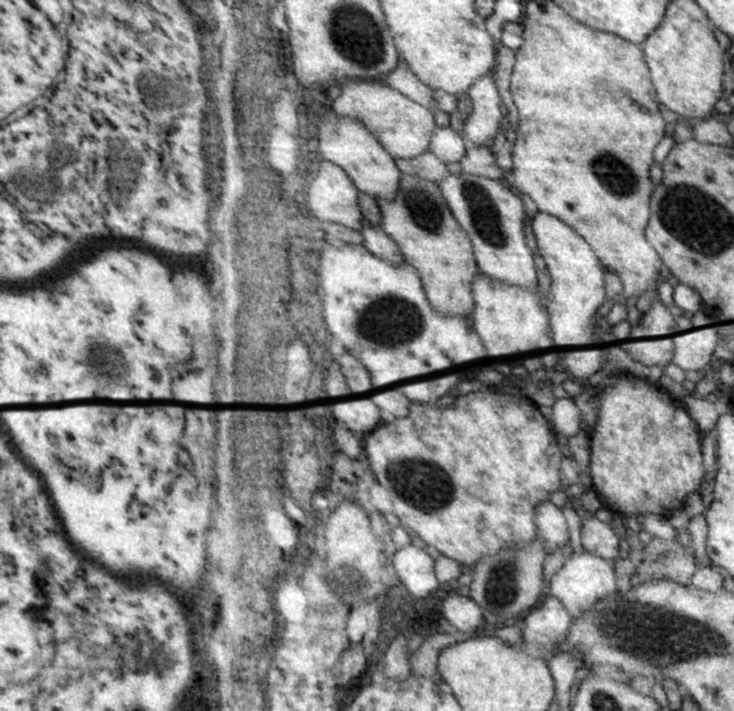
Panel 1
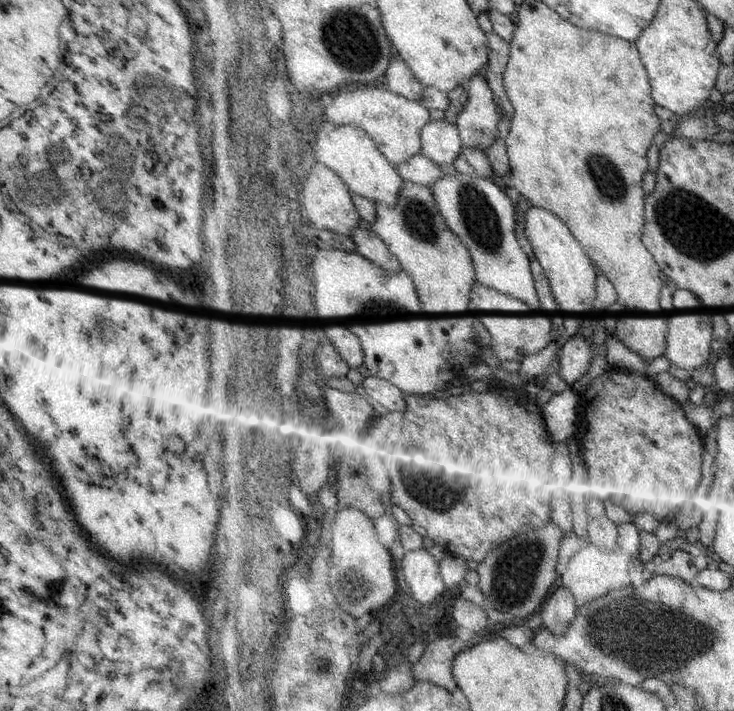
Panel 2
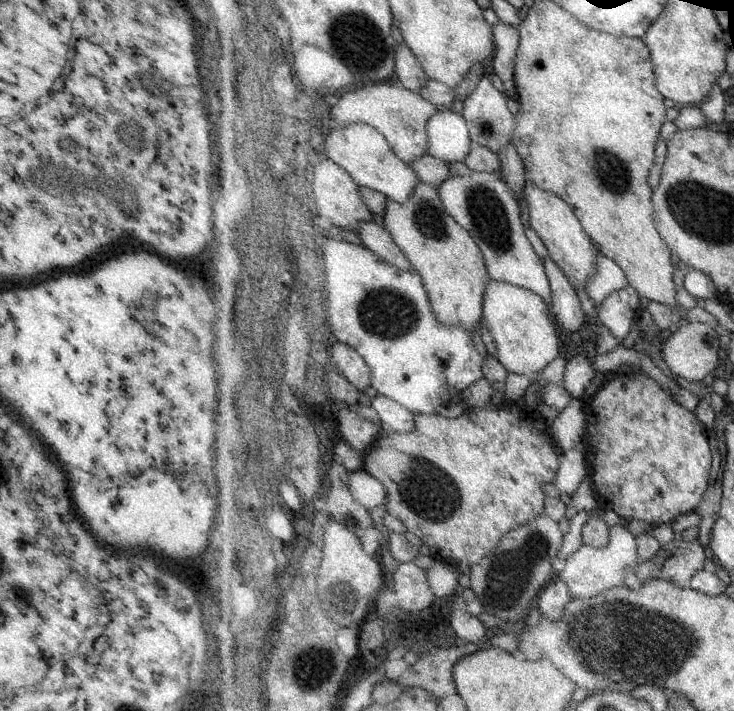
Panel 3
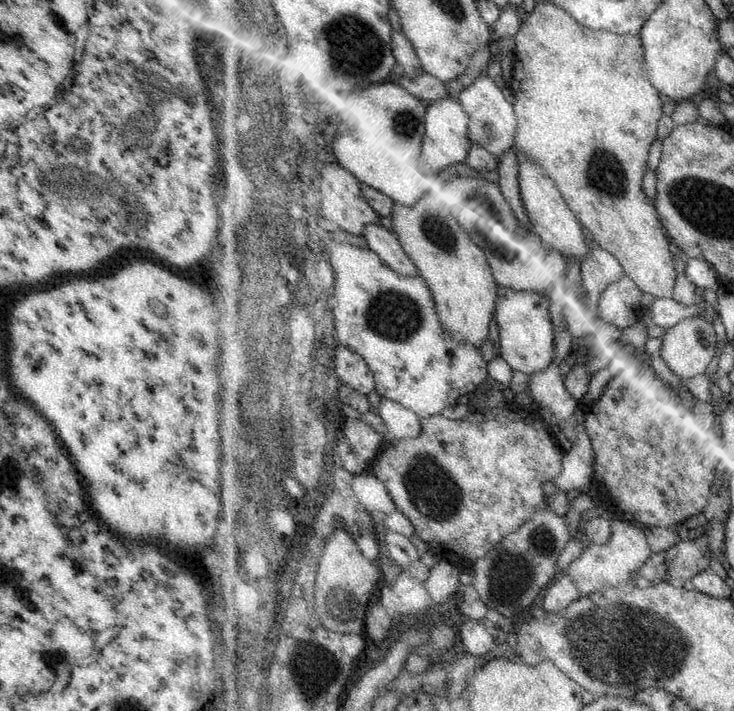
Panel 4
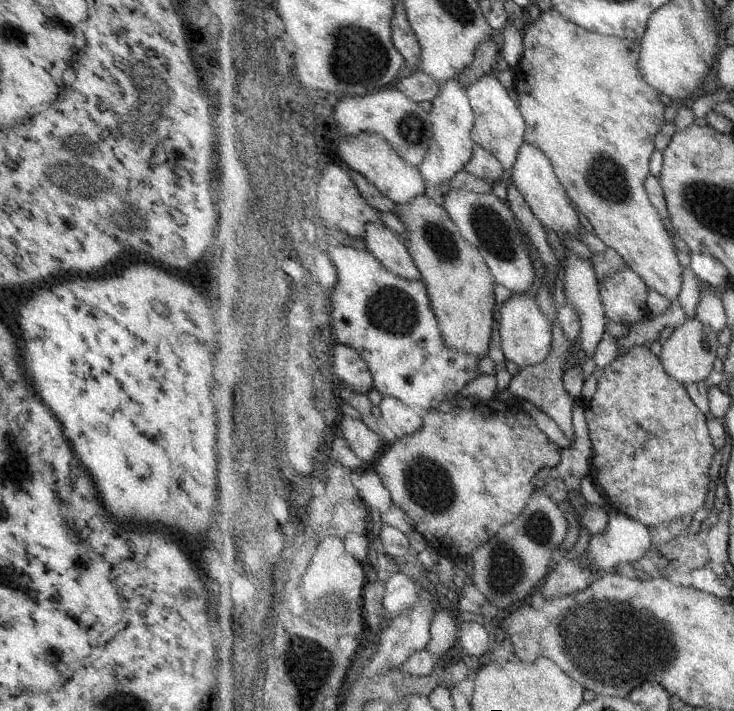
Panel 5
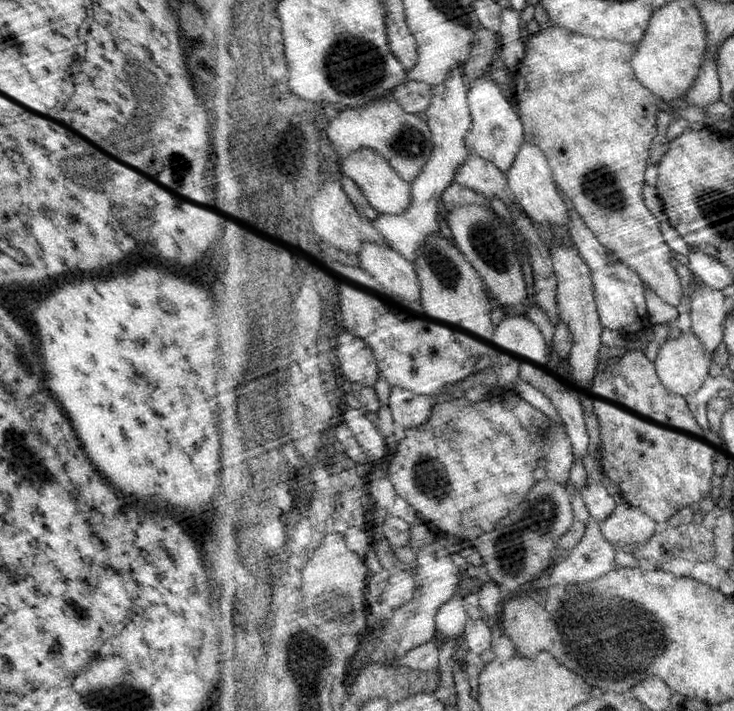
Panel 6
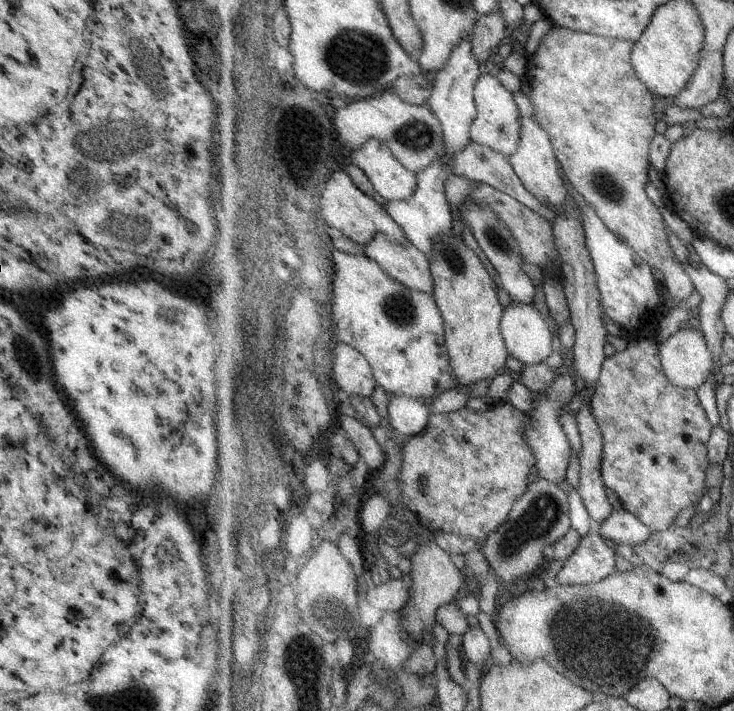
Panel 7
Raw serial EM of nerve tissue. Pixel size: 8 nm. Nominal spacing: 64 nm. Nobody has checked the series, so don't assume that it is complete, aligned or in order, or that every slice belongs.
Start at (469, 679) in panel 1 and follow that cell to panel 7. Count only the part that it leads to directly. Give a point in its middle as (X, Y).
(526, 709)

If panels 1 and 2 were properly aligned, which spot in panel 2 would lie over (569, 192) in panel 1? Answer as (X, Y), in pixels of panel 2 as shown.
(561, 193)

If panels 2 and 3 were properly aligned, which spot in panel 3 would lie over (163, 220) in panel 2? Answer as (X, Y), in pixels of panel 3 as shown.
(170, 208)

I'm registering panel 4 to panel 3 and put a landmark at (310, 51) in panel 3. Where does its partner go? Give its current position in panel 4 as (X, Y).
(306, 49)

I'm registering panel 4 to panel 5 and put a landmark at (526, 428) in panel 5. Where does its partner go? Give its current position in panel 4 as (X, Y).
(530, 431)

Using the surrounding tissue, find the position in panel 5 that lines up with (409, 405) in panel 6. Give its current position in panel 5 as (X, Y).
(405, 413)

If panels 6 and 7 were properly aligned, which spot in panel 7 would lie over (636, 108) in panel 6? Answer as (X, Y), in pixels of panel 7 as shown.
(638, 105)

